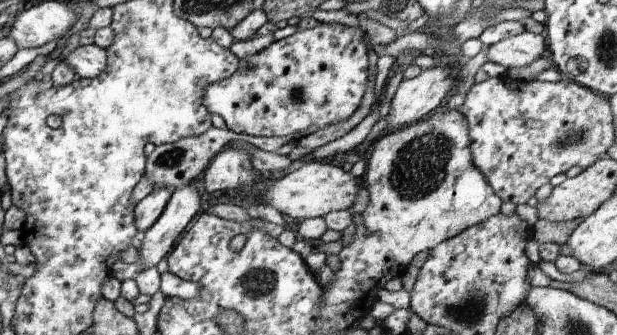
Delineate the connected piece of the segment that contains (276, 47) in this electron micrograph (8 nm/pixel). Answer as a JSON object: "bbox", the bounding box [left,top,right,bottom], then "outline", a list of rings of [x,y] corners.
{"bbox":[202,22,370,138],"outline":[[[320,22],[320,24],[312,29],[296,31],[293,35],[283,38],[278,41],[274,41],[267,48],[258,52],[257,54],[246,56],[240,60],[241,66],[238,67],[238,72],[234,72],[232,76],[226,77],[222,80],[216,80],[212,82],[210,86],[206,86],[202,90],[202,106],[206,108],[210,114],[218,114],[222,116],[228,129],[238,134],[248,134],[251,136],[276,136],[276,138],[284,138],[284,136],[294,136],[294,134],[302,134],[306,137],[316,130],[322,130],[330,124],[338,124],[338,122],[344,122],[348,120],[356,108],[360,106],[362,98],[364,98],[364,92],[370,84],[368,80],[368,68],[370,68],[370,60],[368,60],[368,54],[366,54],[366,44],[364,44],[364,31],[360,26],[346,26],[336,22]]]}

